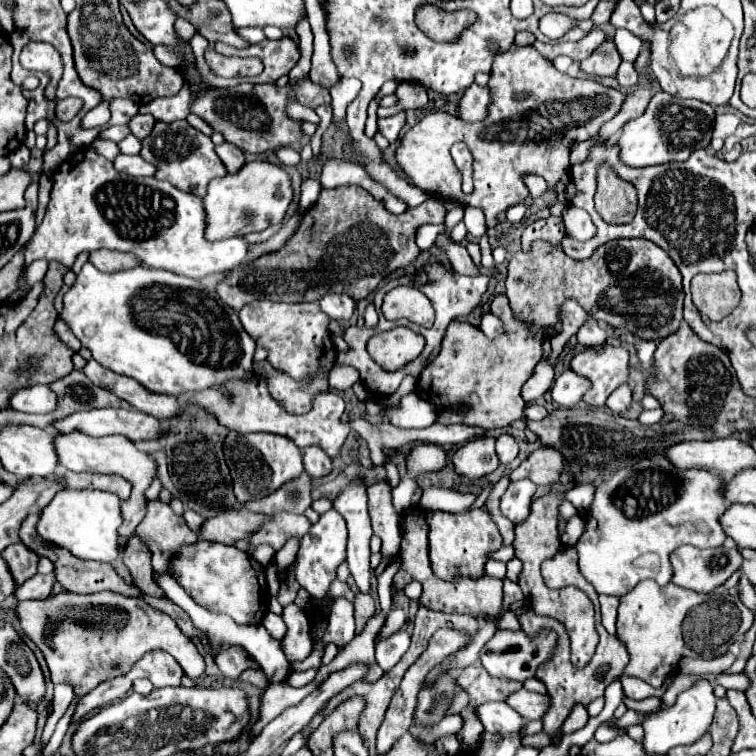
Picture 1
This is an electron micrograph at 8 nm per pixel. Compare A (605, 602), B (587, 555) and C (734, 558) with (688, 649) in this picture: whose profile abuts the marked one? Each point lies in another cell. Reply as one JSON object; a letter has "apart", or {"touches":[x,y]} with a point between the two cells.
{"A":{"touches":[617,616]},"B":{"touches":[646,579]},"C":{"touches":[690,589]}}

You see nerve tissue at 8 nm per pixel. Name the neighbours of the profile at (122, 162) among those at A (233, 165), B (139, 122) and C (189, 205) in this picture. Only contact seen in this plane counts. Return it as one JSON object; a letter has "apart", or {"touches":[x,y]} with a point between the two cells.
{"A":"apart","B":"apart","C":{"touches":[130,174]}}

